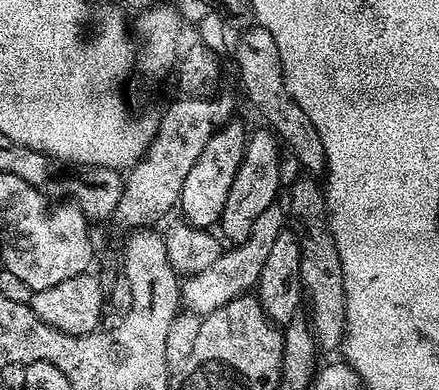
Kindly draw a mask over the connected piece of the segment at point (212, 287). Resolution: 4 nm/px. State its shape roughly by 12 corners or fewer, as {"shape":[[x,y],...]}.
{"shape":[[274,203],[240,245],[181,281],[202,317],[256,286],[287,213]]}

